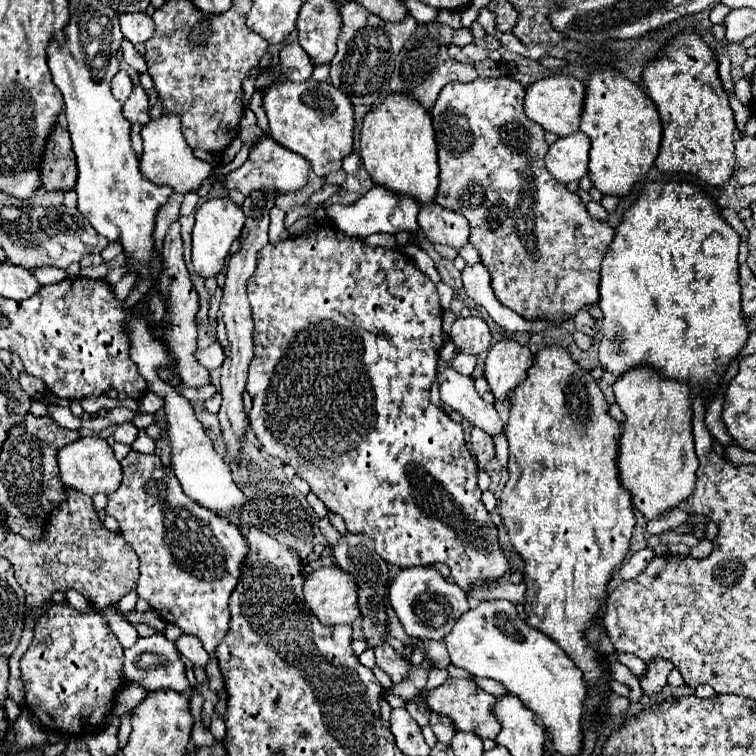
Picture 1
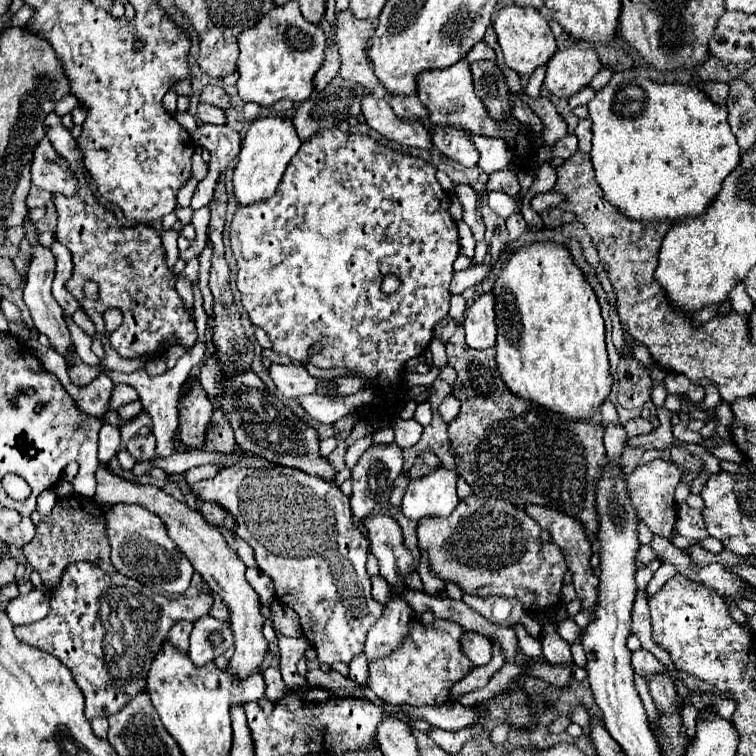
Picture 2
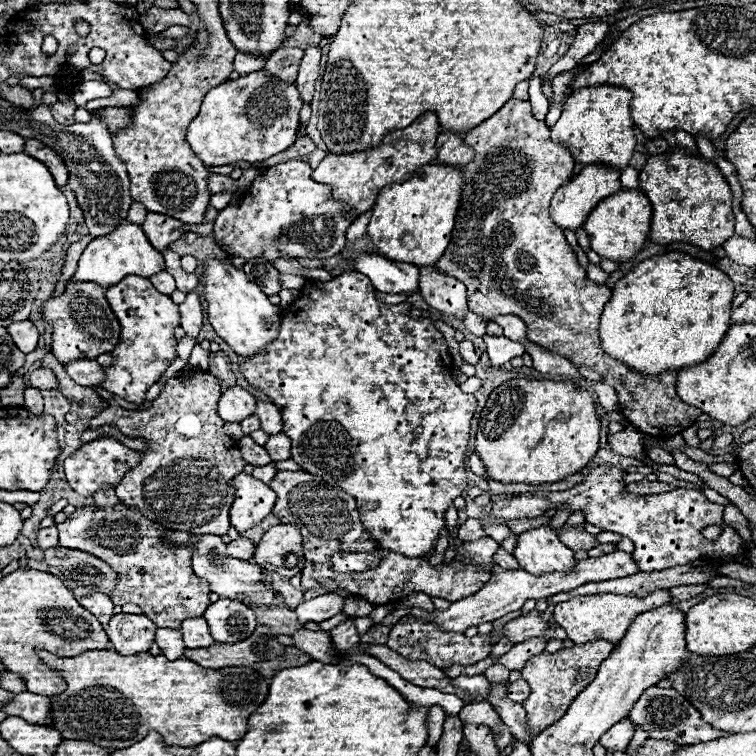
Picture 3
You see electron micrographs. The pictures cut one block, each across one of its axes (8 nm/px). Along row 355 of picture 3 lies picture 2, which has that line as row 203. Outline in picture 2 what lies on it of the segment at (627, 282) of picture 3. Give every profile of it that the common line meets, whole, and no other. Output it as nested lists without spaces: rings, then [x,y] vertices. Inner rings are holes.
[[[622,70],[622,72],[616,72],[600,92],[596,92],[596,98],[592,102],[588,102],[588,112],[590,112],[592,136],[594,136],[592,138],[592,164],[594,164],[596,180],[598,180],[600,188],[604,190],[606,202],[610,202],[628,220],[644,222],[644,224],[658,224],[662,220],[670,220],[672,224],[676,224],[676,222],[682,222],[686,218],[700,218],[700,214],[704,214],[708,210],[708,206],[716,200],[718,192],[722,190],[722,182],[740,164],[740,148],[738,148],[736,138],[732,136],[732,130],[728,126],[726,108],[714,104],[704,92],[700,92],[692,86],[686,86],[686,84],[658,84],[658,82],[642,78],[636,70]]]

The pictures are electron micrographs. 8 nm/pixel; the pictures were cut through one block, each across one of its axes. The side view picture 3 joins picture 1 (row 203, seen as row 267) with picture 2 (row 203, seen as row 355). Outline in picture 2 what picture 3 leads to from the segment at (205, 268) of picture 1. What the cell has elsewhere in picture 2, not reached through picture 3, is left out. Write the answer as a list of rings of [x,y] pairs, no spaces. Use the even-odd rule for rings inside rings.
[[[264,116],[252,122],[250,130],[246,132],[242,140],[242,150],[238,154],[238,164],[234,168],[234,196],[240,206],[250,206],[254,202],[262,202],[274,196],[282,174],[292,160],[292,156],[300,148],[300,138],[296,136],[296,130],[292,126],[292,120],[286,116]]]

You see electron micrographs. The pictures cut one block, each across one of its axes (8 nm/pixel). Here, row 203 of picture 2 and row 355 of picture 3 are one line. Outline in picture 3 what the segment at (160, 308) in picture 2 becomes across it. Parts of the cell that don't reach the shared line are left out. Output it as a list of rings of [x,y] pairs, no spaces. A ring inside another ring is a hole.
[[[70,280],[66,290],[58,296],[50,296],[42,304],[42,322],[52,326],[52,354],[60,362],[92,360],[100,354],[112,352],[120,338],[120,324],[106,302],[104,288],[92,282]]]

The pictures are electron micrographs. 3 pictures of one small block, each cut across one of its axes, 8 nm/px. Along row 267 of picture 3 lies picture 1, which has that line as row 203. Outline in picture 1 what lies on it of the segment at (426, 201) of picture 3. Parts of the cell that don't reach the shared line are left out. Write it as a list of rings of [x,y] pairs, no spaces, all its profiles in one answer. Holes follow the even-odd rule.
[[[392,94],[392,98],[384,98],[376,110],[368,112],[362,122],[360,132],[360,154],[362,164],[368,176],[374,184],[386,186],[394,194],[400,196],[412,196],[418,204],[428,204],[436,198],[438,192],[438,154],[436,154],[436,142],[434,142],[434,128],[430,114],[426,110],[420,110],[416,102],[408,102],[408,98],[400,98],[400,94]]]

